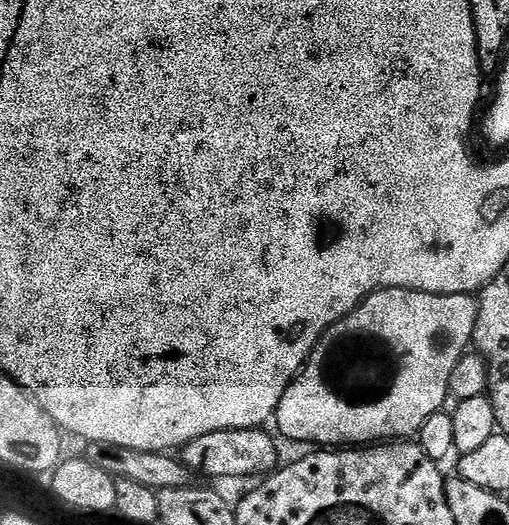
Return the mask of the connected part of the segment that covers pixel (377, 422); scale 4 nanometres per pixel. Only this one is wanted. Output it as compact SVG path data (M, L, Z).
M384 288L381 292L370 294L360 305L352 311L349 316L344 316L334 327L329 328L321 338L316 349L308 358L307 364L300 369L300 375L292 381L286 394L282 394L282 402L278 402L274 424L277 424L279 435L288 439L297 439L298 442L314 442L319 446L372 446L377 442L396 442L401 438L412 438L424 427L427 419L435 412L441 411L445 407L444 399L448 400L450 393L448 383L454 371L454 366L458 365L469 351L473 343L472 335L476 329L476 319L478 318L478 300L472 294L426 294L425 292L415 292L409 288Z

